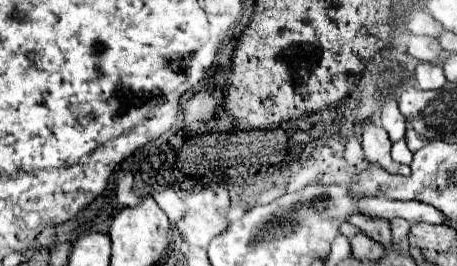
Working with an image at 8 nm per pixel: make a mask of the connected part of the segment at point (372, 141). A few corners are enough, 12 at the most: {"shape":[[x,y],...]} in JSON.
{"shape":[[367,121],[361,145],[365,159],[393,175],[409,175],[409,165],[391,159],[383,127]]}

